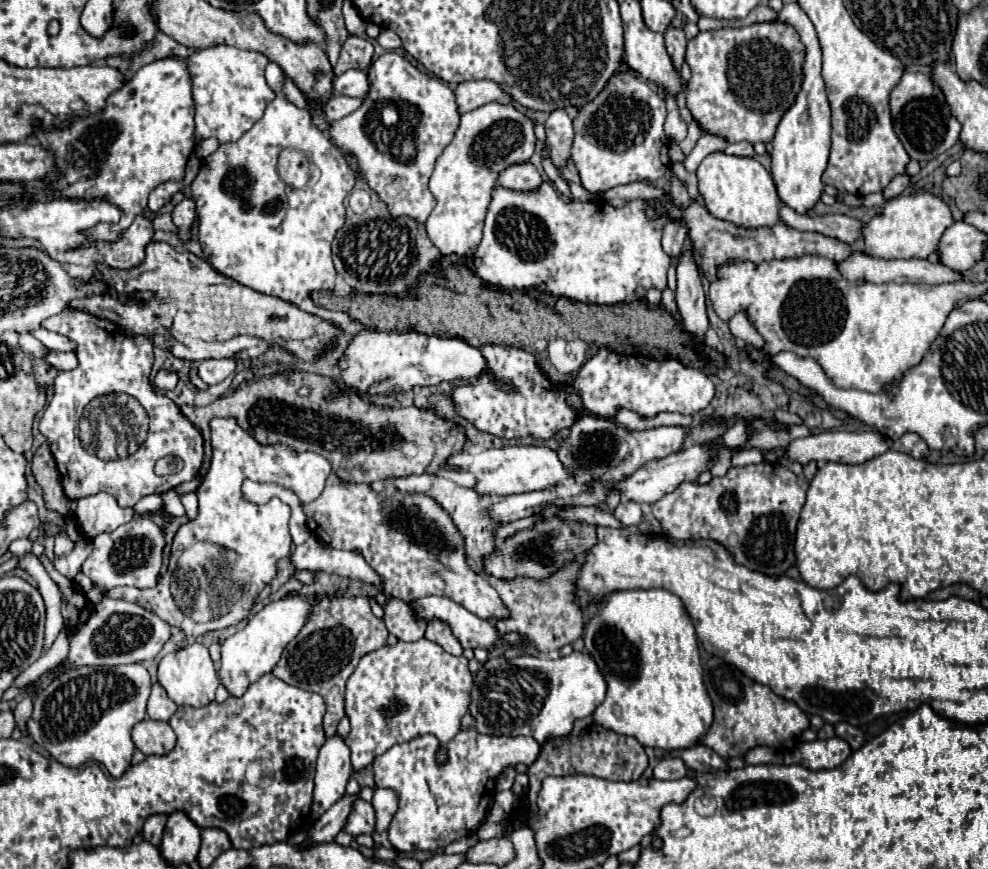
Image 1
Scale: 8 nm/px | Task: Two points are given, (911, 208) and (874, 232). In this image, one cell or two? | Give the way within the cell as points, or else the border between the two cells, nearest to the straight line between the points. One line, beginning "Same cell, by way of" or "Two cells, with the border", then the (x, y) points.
Same cell, by way of (893, 226)

